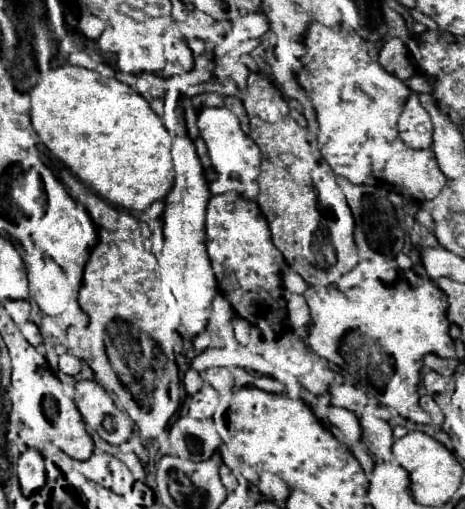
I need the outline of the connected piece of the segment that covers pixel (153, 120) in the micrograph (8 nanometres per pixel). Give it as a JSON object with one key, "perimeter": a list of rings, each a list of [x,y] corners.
{"perimeter":[[[64,63],[42,75],[34,85],[30,99],[32,127],[42,143],[112,205],[133,212],[144,211],[152,201],[162,199],[170,191],[174,183],[170,133],[164,127],[164,121],[152,111],[150,103],[126,83],[114,77],[104,79],[98,71]]]}

